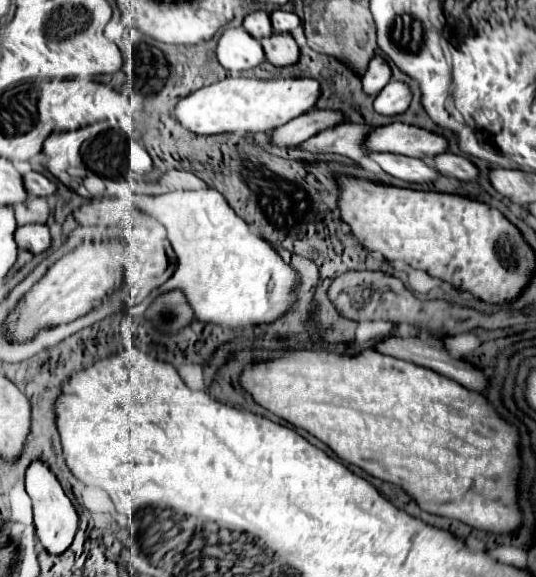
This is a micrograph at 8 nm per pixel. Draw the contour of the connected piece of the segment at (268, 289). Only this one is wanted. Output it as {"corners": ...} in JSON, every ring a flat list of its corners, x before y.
{"corners":[[216,189,136,197,136,207,166,227,178,257,172,277,158,291,182,289,198,321,236,331,274,323,294,307,300,273,266,239,256,235]]}

